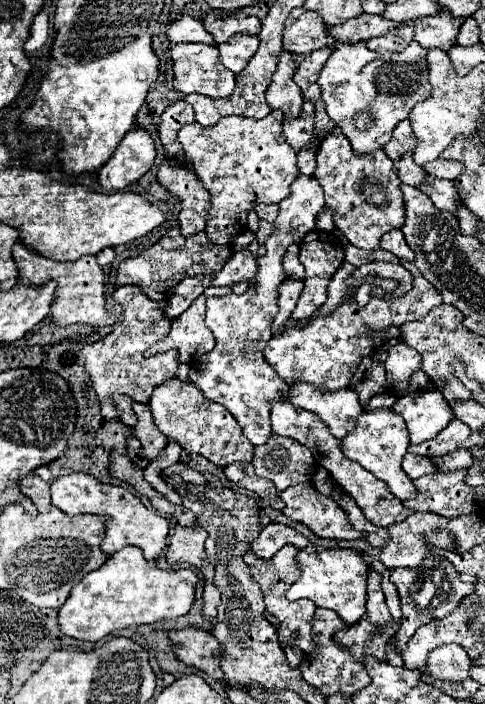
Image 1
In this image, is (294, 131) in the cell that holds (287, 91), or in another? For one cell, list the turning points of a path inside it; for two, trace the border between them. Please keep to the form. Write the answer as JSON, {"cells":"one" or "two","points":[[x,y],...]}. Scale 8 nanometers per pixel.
{"cells":"two","points":[[284,119],[292,120],[295,118],[299,118],[301,112],[303,111],[304,99]]}

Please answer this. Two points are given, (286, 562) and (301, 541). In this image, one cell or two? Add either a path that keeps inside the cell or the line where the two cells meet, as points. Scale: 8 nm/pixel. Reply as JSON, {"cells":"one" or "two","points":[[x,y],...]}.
{"cells":"two","points":[[250,549],[257,556],[259,556],[260,559],[271,559],[280,549],[283,549],[287,544],[293,544],[293,546],[296,546],[300,550]]}

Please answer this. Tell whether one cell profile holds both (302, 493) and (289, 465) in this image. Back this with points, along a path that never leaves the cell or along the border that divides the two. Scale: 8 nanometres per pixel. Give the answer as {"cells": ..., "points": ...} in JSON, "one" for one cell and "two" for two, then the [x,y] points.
{"cells":"two","points":[[280,493],[284,492],[287,488],[293,487],[297,484],[313,484]]}

